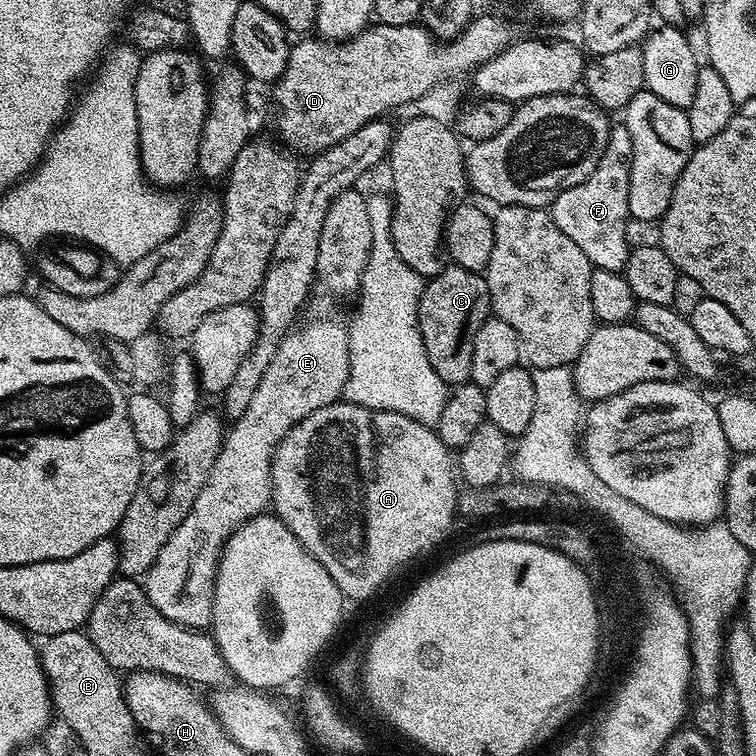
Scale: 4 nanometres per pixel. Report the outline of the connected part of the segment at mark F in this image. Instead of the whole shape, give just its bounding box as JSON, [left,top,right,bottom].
[550,122,634,273]

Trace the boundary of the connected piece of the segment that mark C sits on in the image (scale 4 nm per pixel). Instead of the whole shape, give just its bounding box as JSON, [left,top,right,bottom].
[417,266,492,386]

